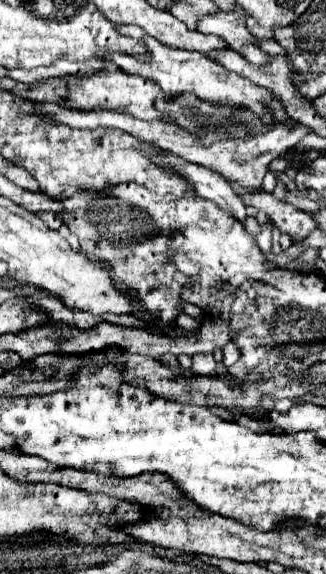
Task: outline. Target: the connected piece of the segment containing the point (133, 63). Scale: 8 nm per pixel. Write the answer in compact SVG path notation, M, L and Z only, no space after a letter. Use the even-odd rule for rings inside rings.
M116 24L114 26L116 32L120 32L122 36L132 36L138 40L146 42L146 54L144 60L130 56L130 54L116 54L116 52L108 52L104 56L108 56L110 62L114 62L122 72L132 74L132 76L142 76L148 78L152 82L156 82L166 94L184 94L184 92L194 92L196 96L200 96L202 100L208 100L212 104L228 104L232 108L250 108L256 116L262 118L262 122L292 122L288 118L288 114L284 112L282 104L272 96L272 92L268 92L266 88L256 86L254 82L226 70L224 66L216 64L214 60L210 60L208 56L200 54L200 52L190 52L190 50L180 50L180 48L170 48L166 44L160 44L158 40L152 40L152 36L148 36L140 26L128 26L128 24Z

